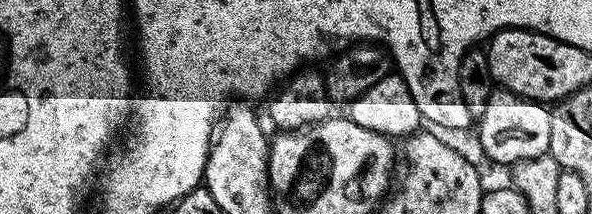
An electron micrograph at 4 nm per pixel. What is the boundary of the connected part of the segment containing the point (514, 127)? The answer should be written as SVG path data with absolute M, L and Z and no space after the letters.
M496 92L476 120L478 142L482 145L483 152L503 168L509 168L520 160L532 160L536 156L548 154L552 140L550 111L549 105L521 98L519 94Z

